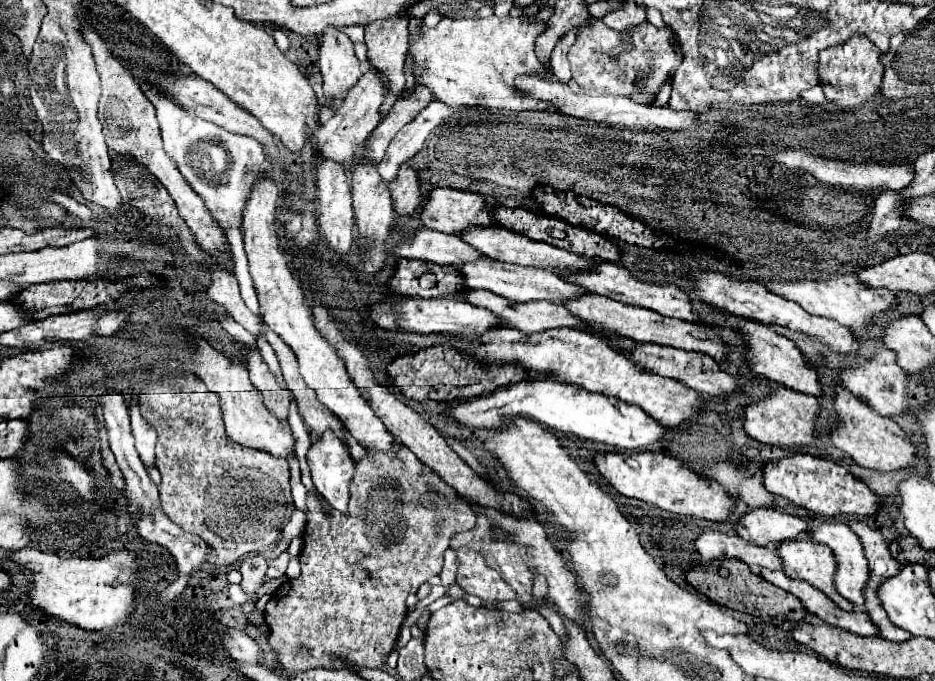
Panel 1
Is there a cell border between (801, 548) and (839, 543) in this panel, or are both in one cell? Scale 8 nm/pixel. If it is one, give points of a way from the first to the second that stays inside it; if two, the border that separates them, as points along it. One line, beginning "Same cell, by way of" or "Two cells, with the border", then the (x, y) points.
Two cells, with the border (808, 535), (814, 541), (827, 545), (834, 552), (838, 562), (835, 574), (835, 588), (844, 598)

